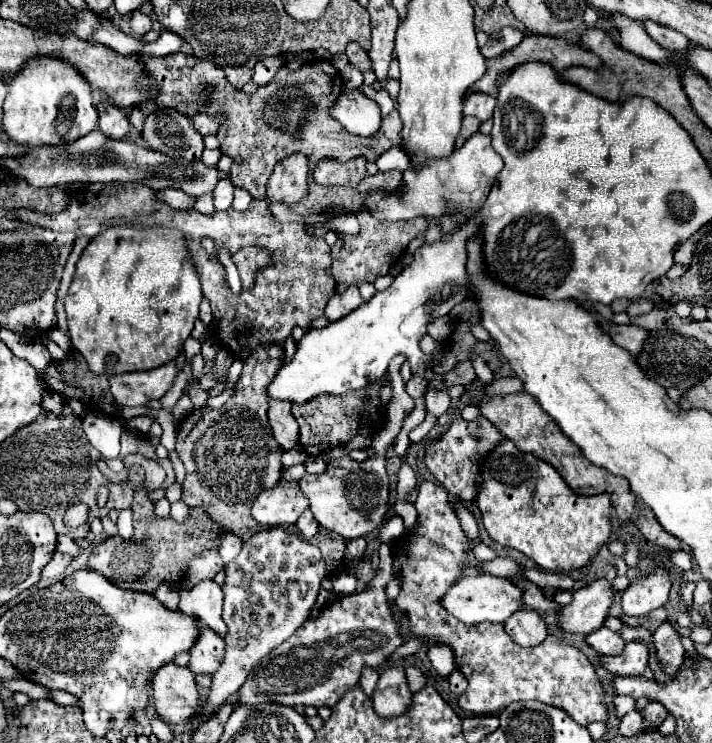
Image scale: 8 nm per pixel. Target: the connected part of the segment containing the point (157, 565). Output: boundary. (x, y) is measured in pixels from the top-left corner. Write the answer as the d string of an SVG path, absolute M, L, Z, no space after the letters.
M136 491L132 507L134 535L130 539L122 539L120 535L106 537L102 543L94 547L88 559L88 567L104 575L116 587L154 593L160 583L176 583L186 573L192 557L208 549L218 549L216 537L222 531L222 527L214 525L214 521L202 509L192 509L190 517L184 523L176 523L170 517L156 519L154 507L150 507L152 511L146 511L148 507L140 505L154 505L154 503L148 497L140 503L140 491Z

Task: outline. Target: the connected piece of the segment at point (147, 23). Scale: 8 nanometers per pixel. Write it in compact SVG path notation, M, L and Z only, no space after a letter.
M138 11L132 13L132 19L130 19L130 33L132 33L134 37L144 35L146 31L150 31L150 27L152 27L152 21L150 21L148 15L138 13Z

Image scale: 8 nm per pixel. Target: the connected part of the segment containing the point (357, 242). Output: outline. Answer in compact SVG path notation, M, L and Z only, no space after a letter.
M364 211L364 219L360 219L360 233L358 235L338 235L336 245L332 247L332 265L330 273L338 283L358 285L358 283L374 283L376 277L386 275L390 267L400 259L406 251L408 243L428 229L428 221L424 217L416 217L408 223L390 223L380 221L374 213Z

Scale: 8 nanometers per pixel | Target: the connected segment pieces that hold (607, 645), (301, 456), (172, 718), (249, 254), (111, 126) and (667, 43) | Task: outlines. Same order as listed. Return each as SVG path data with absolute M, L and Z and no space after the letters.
M600 627L592 633L588 633L586 641L596 649L596 653L600 655L618 655L624 649L624 641L620 637L620 633L610 631L608 627Z
M294 447L294 449L282 453L282 463L284 463L284 467L292 467L292 465L298 465L298 463L304 463L306 457L308 455L300 447Z
M166 663L152 677L154 707L168 725L178 725L194 717L200 707L200 695L194 673L188 667Z
M240 249L240 253L232 255L234 265L240 271L242 277L242 287L248 289L248 285L252 285L256 269L260 269L260 265L268 265L268 261L272 261L268 257L268 253L264 253L264 249Z
M100 103L100 105L96 105L96 109L98 109L98 117L100 117L98 119L100 131L110 139L124 139L126 133L130 131L126 113L112 103Z
M642 21L642 25L644 25L646 33L648 33L654 41L658 41L660 45L664 45L664 47L668 47L668 49L684 51L684 49L690 45L688 37L682 35L682 33L678 33L678 31L672 29L672 27L664 27L664 25L654 23L654 21Z

